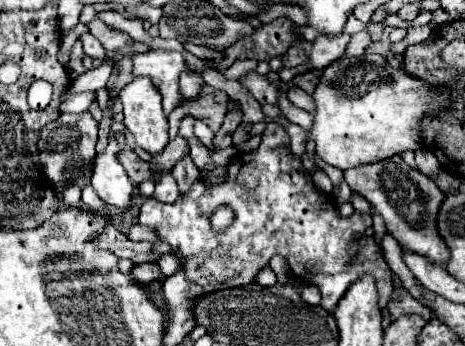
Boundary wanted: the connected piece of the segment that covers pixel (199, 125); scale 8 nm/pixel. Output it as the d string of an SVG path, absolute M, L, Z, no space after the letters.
M201 120L195 122L195 136L197 136L207 148L213 146L213 130L211 130L205 122L201 122Z

